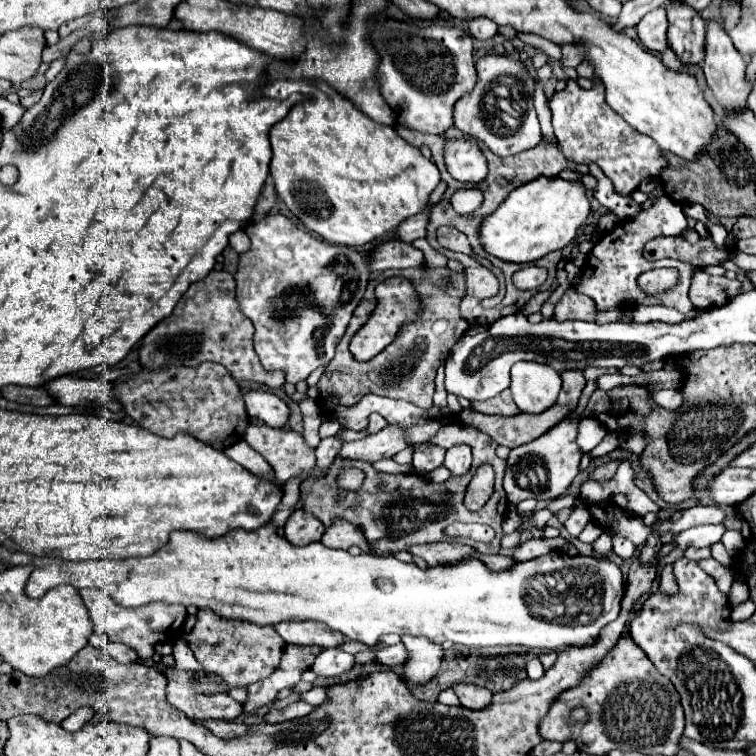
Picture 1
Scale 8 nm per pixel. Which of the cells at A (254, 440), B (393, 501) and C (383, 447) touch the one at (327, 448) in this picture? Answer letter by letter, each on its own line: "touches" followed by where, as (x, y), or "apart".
A: touches (315, 460)
B: touches (328, 466)
C: touches (339, 449)

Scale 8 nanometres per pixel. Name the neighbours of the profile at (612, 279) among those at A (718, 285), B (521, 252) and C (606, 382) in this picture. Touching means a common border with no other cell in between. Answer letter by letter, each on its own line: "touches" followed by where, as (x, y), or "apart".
A: touches (689, 289)
B: apart
C: apart

